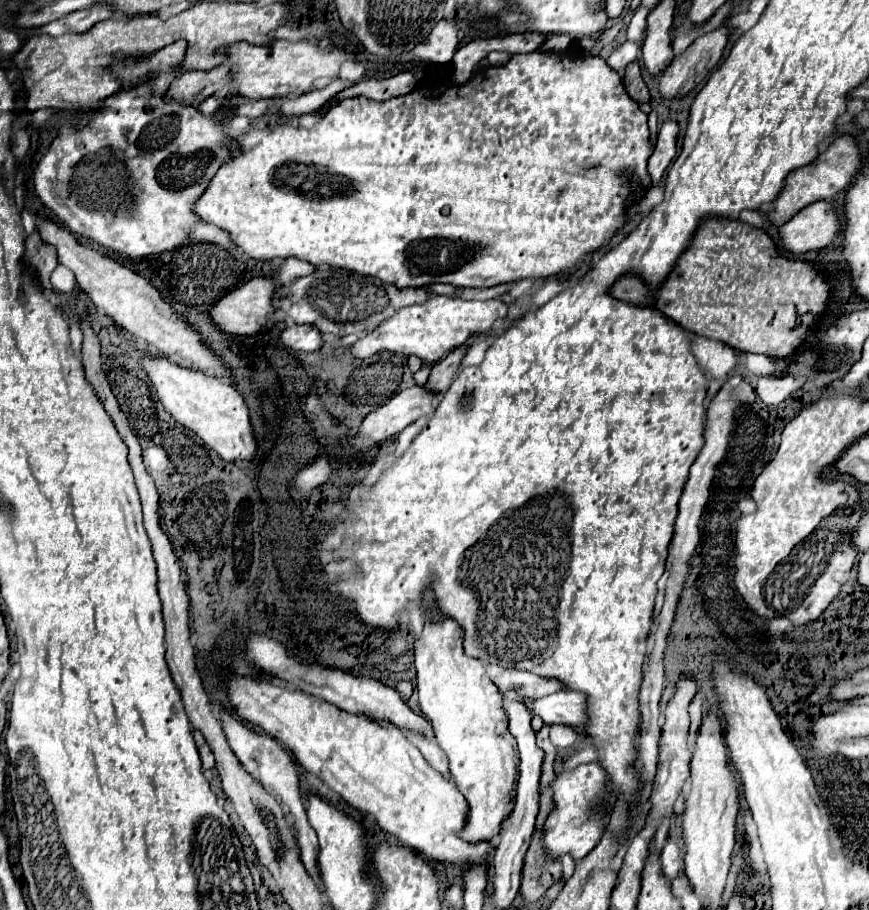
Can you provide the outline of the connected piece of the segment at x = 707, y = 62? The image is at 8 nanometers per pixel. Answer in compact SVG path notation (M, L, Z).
M728 28L698 36L686 52L672 60L660 78L662 98L682 98L692 92L718 64L728 42Z

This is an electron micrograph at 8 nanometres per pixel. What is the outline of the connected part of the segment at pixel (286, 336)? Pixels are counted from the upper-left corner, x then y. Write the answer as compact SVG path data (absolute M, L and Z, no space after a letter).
M312 324L288 326L282 330L280 340L286 348L292 348L296 352L314 352L324 344L322 334Z

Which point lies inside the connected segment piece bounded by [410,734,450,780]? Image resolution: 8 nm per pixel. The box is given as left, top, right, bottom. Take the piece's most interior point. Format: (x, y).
(430, 750)

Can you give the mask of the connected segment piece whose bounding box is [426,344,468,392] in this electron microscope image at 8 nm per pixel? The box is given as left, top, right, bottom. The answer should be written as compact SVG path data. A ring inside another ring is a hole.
M464 344L462 348L454 348L446 358L442 358L440 362L436 362L432 366L432 374L430 374L430 380L426 382L426 386L430 390L444 392L452 384L452 378L458 372L460 362L466 356L466 352L468 352L468 344Z

